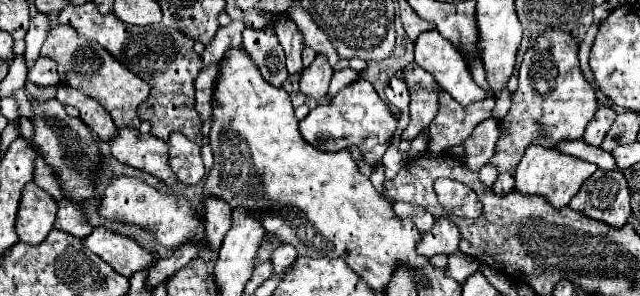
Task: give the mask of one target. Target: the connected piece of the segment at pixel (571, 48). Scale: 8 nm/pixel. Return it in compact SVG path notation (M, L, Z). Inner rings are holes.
M557 29L539 35L535 45L527 49L519 71L519 87L511 95L509 113L499 123L499 139L495 153L489 159L499 173L515 169L531 143L555 149L561 141L575 141L583 137L585 127L597 111L597 101L593 87L585 81L579 69L577 51L577 41L569 33ZM539 131L543 131L547 139L539 139Z

